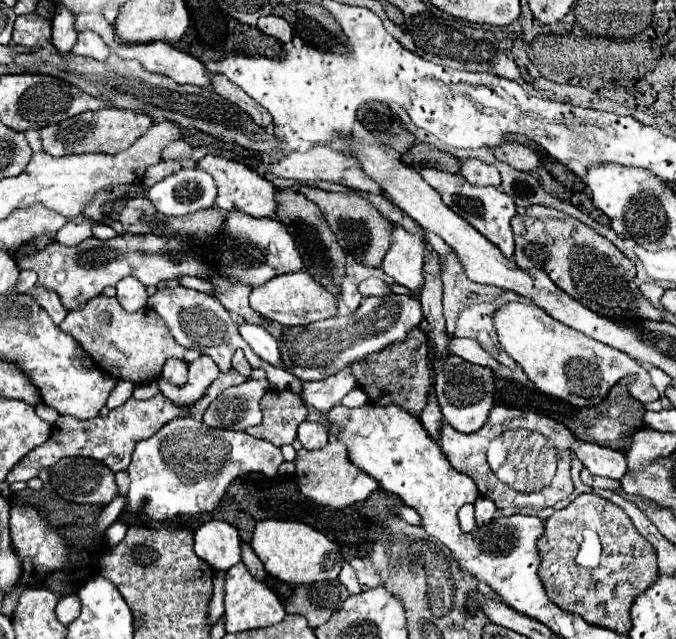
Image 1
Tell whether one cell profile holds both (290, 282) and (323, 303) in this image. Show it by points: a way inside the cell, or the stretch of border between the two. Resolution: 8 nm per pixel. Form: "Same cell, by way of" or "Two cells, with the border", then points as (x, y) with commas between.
Same cell, by way of (307, 291)

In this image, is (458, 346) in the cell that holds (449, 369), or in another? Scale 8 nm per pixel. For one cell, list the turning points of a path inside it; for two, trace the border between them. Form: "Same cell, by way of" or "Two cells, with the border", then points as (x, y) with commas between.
Two cells, with the border (450, 354), (458, 355), (465, 361), (475, 365), (488, 367), (488, 370), (494, 371), (496, 376)

